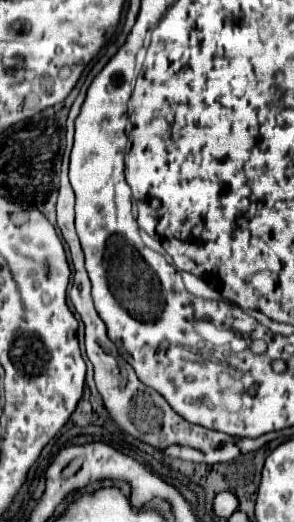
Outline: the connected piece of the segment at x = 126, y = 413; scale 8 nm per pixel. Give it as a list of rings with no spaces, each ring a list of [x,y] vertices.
[[[63,170],[61,174],[61,186],[59,186],[59,198],[57,198],[57,226],[61,230],[61,236],[67,240],[69,252],[71,252],[71,266],[73,266],[73,282],[71,282],[71,290],[69,290],[69,298],[75,306],[75,312],[81,316],[83,324],[85,324],[85,354],[91,360],[93,368],[95,368],[95,384],[99,394],[103,396],[103,402],[111,414],[111,418],[119,424],[119,428],[123,428],[127,434],[159,448],[159,450],[167,450],[167,446],[171,444],[185,444],[185,446],[193,446],[197,450],[203,452],[203,458],[209,460],[205,456],[207,450],[217,450],[217,462],[229,462],[241,454],[259,450],[263,446],[263,436],[261,438],[237,438],[237,436],[227,436],[221,432],[213,432],[213,430],[205,430],[203,426],[195,426],[185,422],[183,418],[179,418],[167,404],[165,400],[151,388],[147,388],[145,384],[139,382],[139,378],[135,376],[133,368],[119,358],[117,348],[111,344],[111,340],[105,336],[105,324],[101,322],[93,300],[91,300],[91,282],[83,264],[83,252],[79,246],[79,238],[75,234],[75,195],[71,190],[71,184],[67,180],[67,174]]]

